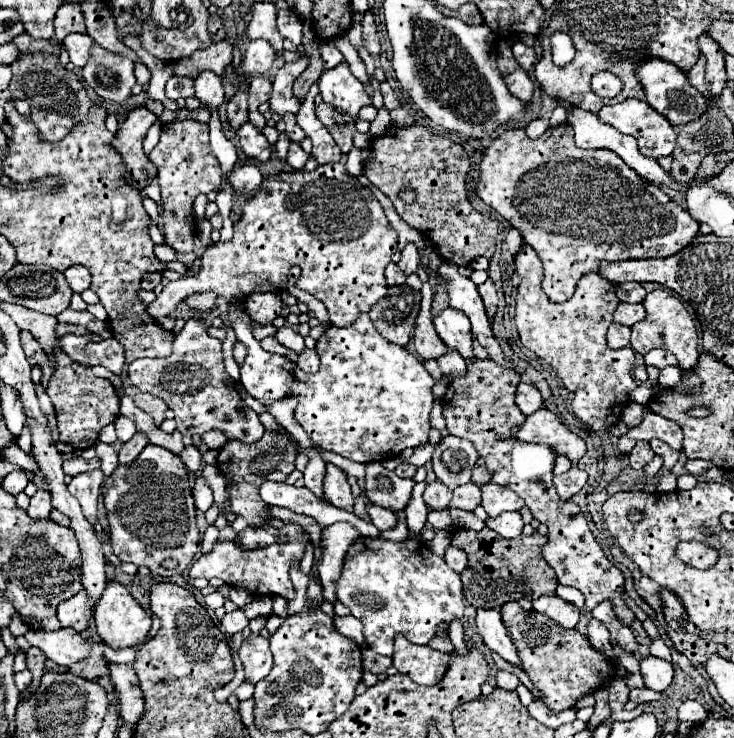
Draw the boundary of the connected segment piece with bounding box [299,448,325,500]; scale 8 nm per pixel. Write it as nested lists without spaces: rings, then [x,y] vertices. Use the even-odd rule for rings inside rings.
[[[299,448],[299,452],[305,452],[309,456],[309,466],[303,472],[303,480],[305,480],[305,488],[309,488],[319,500],[325,500],[323,496],[323,476],[325,476],[325,462],[319,458],[317,452],[313,450],[303,450]]]

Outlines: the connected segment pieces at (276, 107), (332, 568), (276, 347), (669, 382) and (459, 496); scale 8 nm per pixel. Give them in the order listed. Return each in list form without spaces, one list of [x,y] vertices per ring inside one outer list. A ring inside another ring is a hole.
[[[303,55],[297,61],[285,63],[283,68],[275,74],[275,78],[273,78],[273,96],[269,100],[273,112],[277,112],[281,116],[287,114],[287,112],[293,112],[293,114],[299,112],[299,106],[297,106],[299,100],[293,96],[291,84],[307,65],[308,57]]]
[[[335,522],[323,530],[323,560],[319,564],[319,576],[323,584],[323,600],[335,604],[335,584],[339,580],[345,552],[359,540],[359,532],[349,522]]]
[[[265,338],[265,340],[261,340],[261,348],[267,352],[271,352],[271,354],[279,354],[279,356],[291,360],[291,362],[295,362],[297,356],[299,356],[297,352],[293,352],[293,350],[285,348],[283,344],[279,344],[275,338]]]
[[[663,368],[661,370],[661,374],[659,374],[659,384],[663,384],[663,386],[667,386],[667,388],[673,388],[675,384],[679,384],[679,380],[681,380],[681,368]]]
[[[469,482],[453,490],[449,506],[459,508],[459,510],[475,510],[479,504],[481,504],[481,490],[477,484]]]

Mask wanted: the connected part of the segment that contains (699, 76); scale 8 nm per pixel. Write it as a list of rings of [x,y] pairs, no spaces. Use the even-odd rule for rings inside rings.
[[[699,56],[699,60],[695,62],[695,66],[687,72],[687,78],[689,78],[689,82],[691,82],[705,98],[709,98],[711,92],[709,92],[705,80],[703,80],[703,74],[705,74],[705,56]]]

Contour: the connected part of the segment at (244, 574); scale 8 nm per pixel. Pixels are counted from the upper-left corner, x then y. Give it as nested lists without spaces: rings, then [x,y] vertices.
[[[295,522],[283,524],[283,530],[287,532],[287,542],[283,544],[269,544],[255,550],[241,550],[231,540],[217,540],[213,544],[213,550],[203,554],[197,562],[189,568],[189,578],[221,578],[229,586],[245,588],[247,592],[253,592],[253,596],[283,596],[285,600],[291,600],[295,590],[289,578],[289,570],[299,558],[303,558],[305,548],[311,544],[309,534]]]

